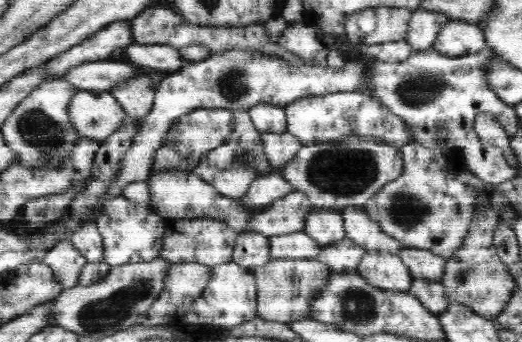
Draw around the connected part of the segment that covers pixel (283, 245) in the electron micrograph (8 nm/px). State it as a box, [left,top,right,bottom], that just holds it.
[269,231,322,260]

